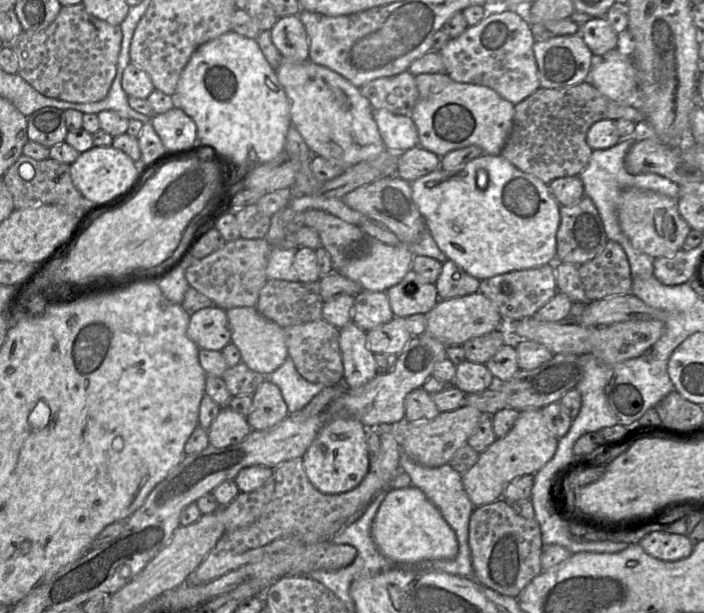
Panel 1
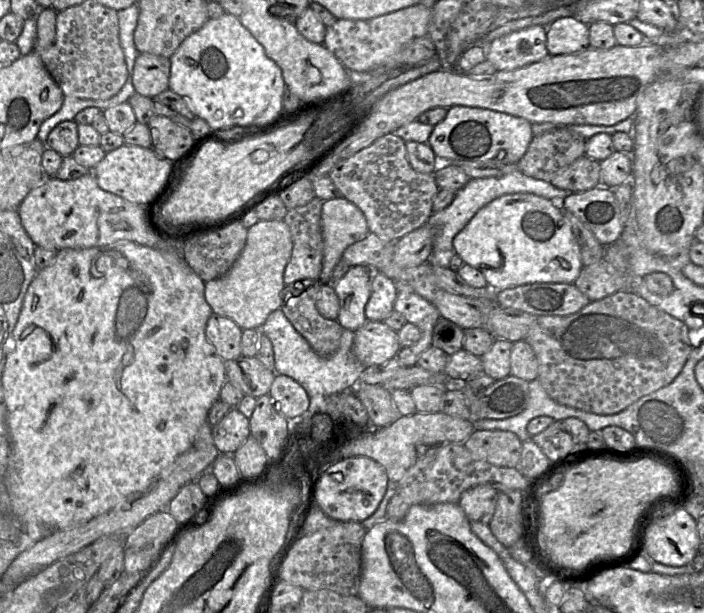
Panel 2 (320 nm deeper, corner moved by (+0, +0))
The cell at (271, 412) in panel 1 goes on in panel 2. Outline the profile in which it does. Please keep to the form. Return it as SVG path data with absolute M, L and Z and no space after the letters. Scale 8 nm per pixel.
M276 374L268 394L276 408L291 422L303 417L311 405L307 391L286 375Z

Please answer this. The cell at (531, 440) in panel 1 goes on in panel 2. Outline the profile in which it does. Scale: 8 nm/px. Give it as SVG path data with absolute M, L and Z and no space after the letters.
M483 484L462 492L458 501L469 521L489 524L495 511L499 491Z

